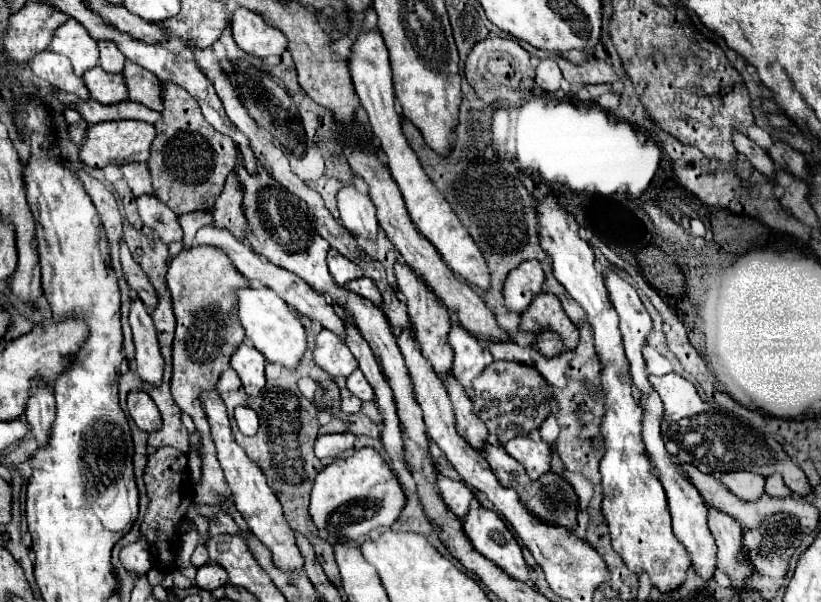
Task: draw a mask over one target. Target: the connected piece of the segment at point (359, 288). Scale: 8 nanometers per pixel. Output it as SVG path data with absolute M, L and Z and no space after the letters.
M357 278L357 280L351 280L351 282L347 284L347 288L349 288L351 292L355 292L355 294L367 298L367 300L371 300L375 306L381 304L381 292L379 292L375 280L371 280L371 278Z

